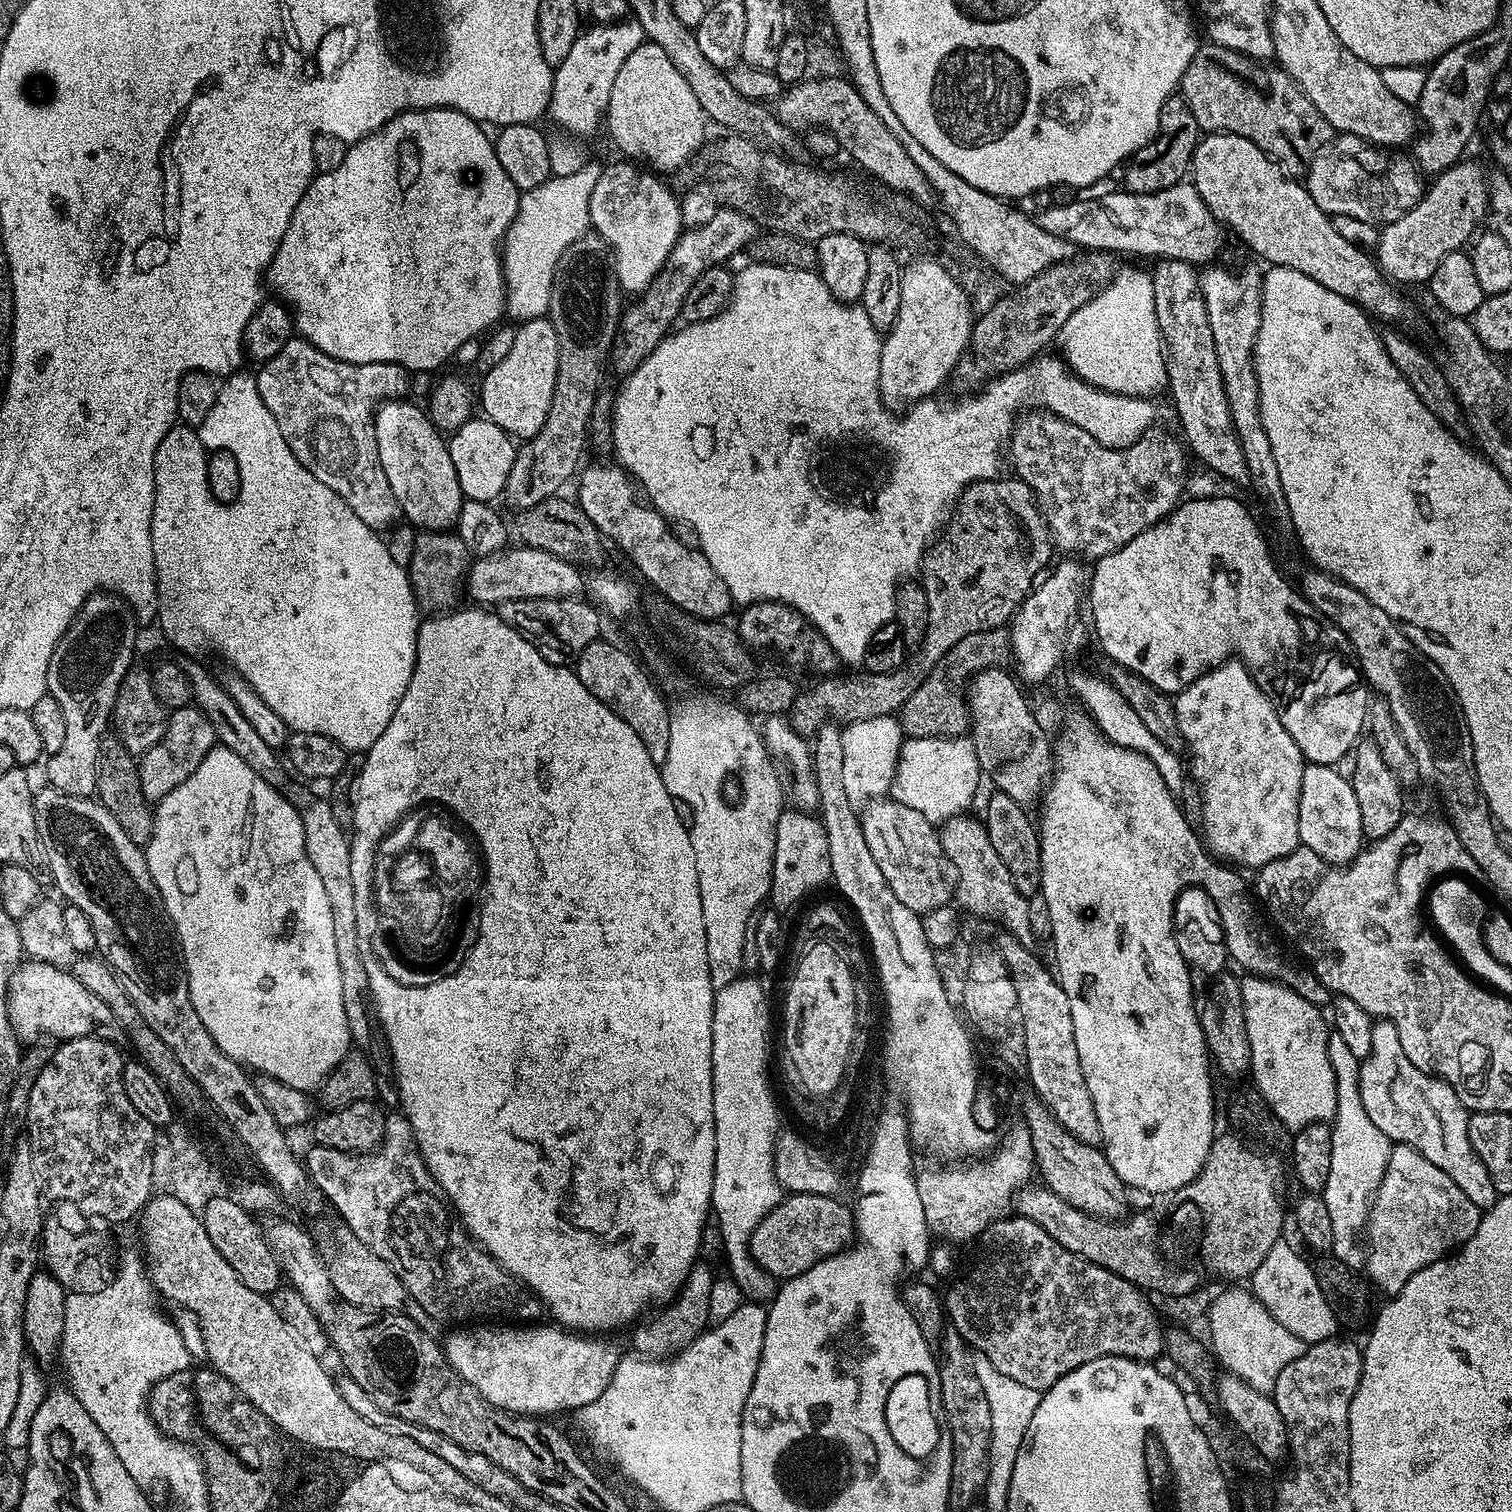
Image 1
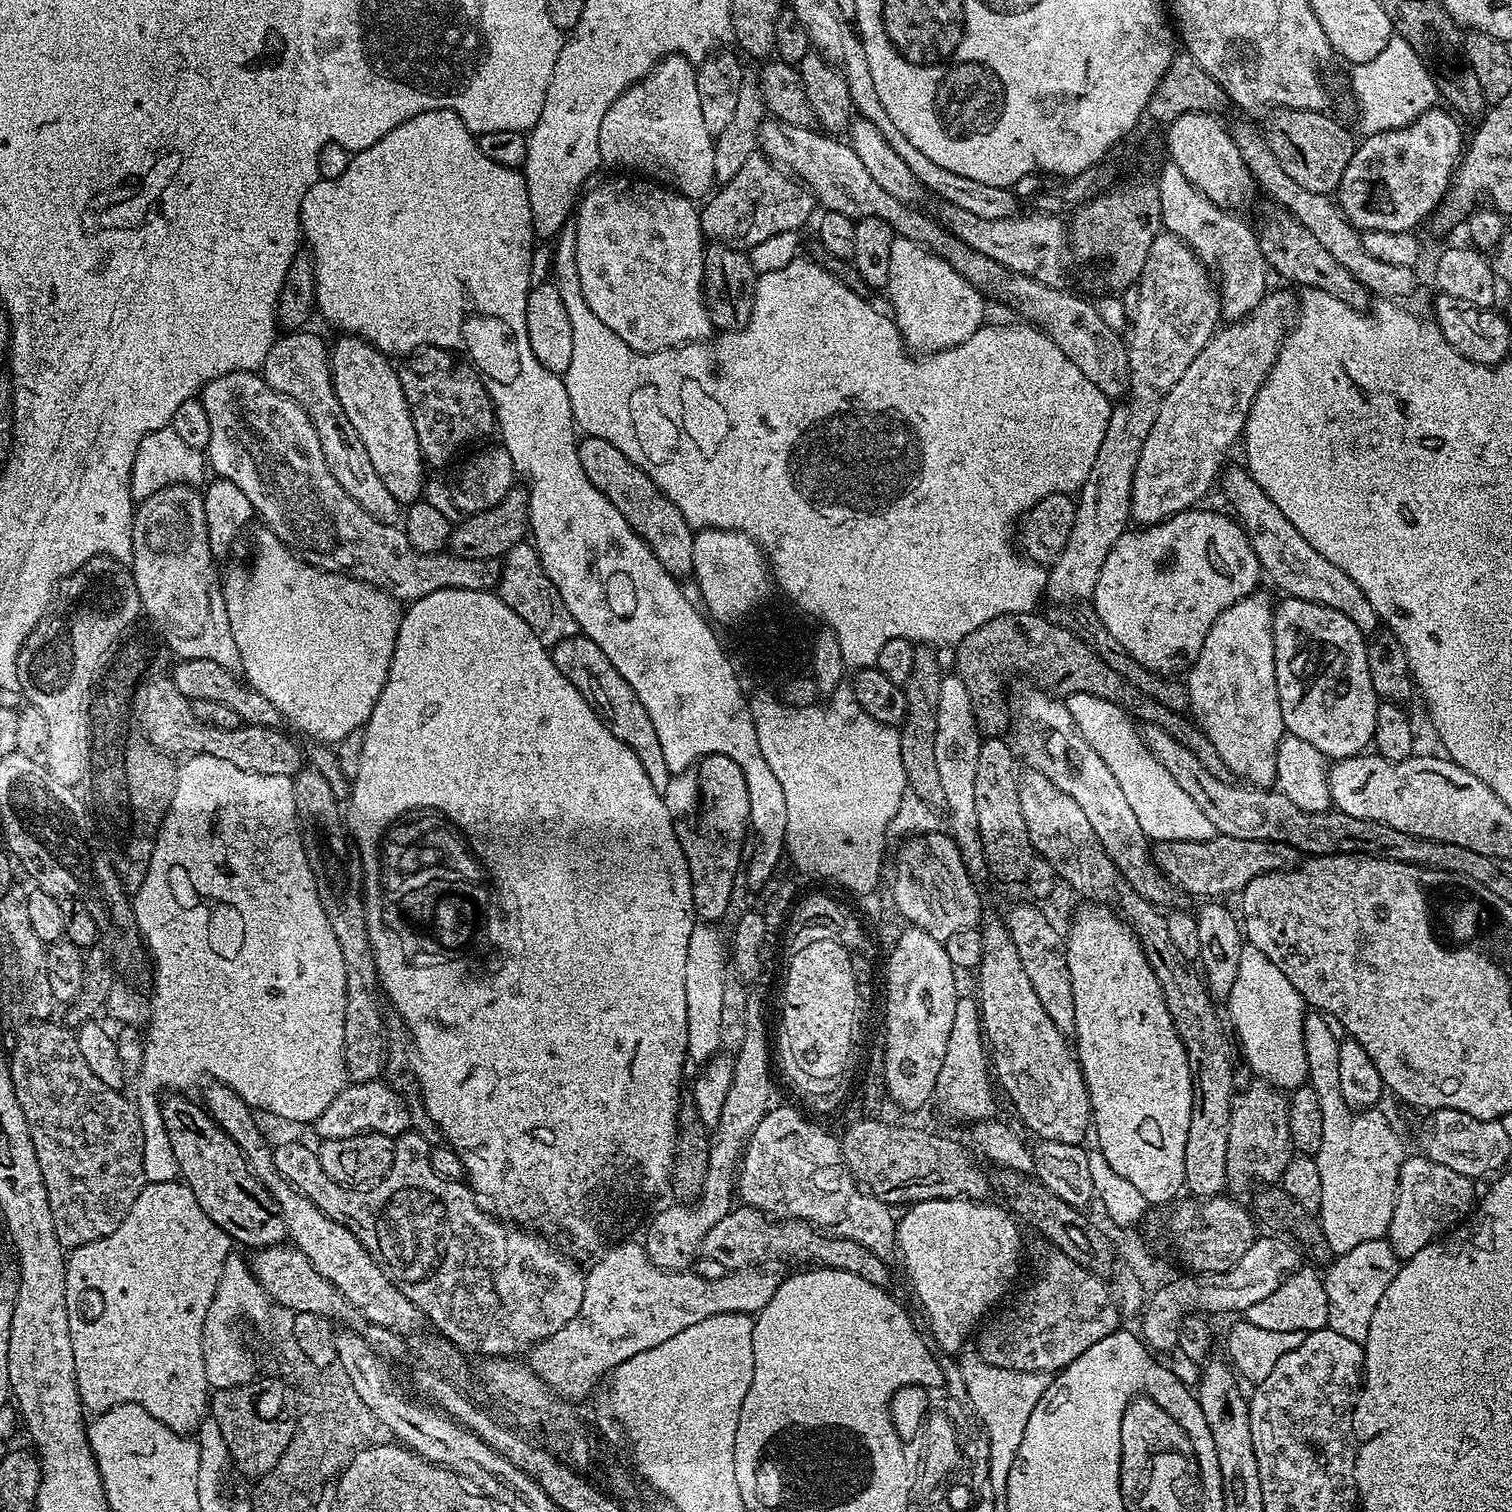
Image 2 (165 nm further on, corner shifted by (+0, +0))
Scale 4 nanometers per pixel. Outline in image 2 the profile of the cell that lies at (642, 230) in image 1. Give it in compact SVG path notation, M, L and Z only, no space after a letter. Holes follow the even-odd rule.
M616 176L601 184L593 183L575 209L576 261L582 298L586 298L598 319L606 322L636 352L661 352L682 344L707 341L714 329L704 305L706 237L700 229L697 205L671 188L647 178L640 179Z

